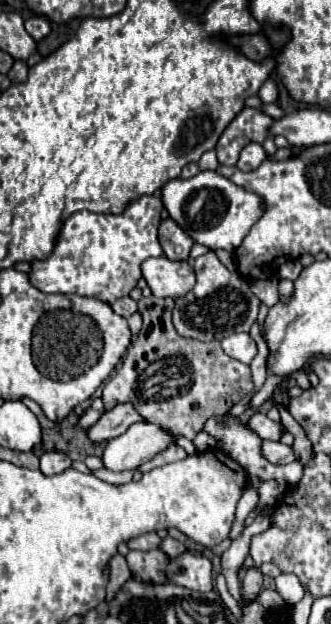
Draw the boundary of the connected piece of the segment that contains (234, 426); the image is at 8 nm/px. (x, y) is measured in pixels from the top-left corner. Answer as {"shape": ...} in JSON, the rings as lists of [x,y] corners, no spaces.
{"shape":[[[217,416],[217,418],[211,418],[205,422],[203,426],[205,432],[209,432],[215,440],[221,440],[223,442],[223,452],[227,456],[231,456],[237,464],[241,464],[249,474],[253,476],[259,476],[261,480],[277,480],[281,486],[293,486],[299,482],[301,478],[301,462],[293,462],[289,466],[275,466],[271,462],[267,462],[263,456],[261,456],[261,438],[257,434],[253,434],[245,424],[239,424],[233,416]]]}

